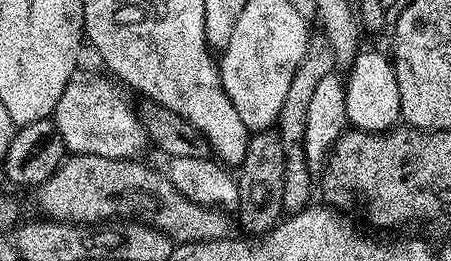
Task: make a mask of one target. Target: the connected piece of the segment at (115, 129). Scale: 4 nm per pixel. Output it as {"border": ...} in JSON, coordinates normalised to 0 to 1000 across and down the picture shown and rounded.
{"border":[[[173,264],[157,307],[149,307],[149,337],[140,337],[140,368],[131,368],[113,460],[124,475],[131,521],[140,521],[153,590],[302,609],[310,594],[304,586],[326,559],[313,456],[304,448],[297,395],[277,379],[279,349],[248,295],[224,284]]]}

